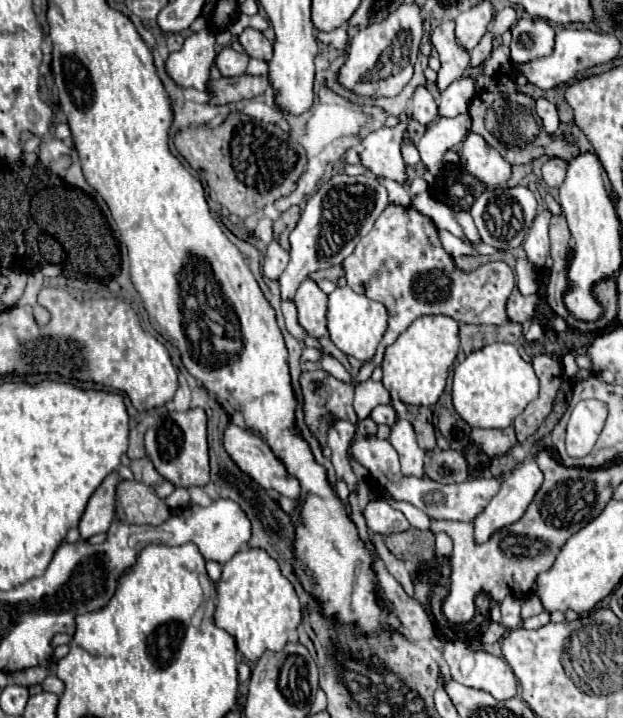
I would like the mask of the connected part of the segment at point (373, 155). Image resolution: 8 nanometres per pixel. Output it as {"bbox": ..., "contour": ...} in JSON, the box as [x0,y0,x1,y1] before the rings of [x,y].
{"bbox":[360,114,408,184],"contour":[[[402,114],[398,126],[374,130],[362,140],[364,150],[360,154],[360,162],[376,178],[396,180],[398,184],[404,184],[408,180],[406,164],[400,154],[400,144],[404,140],[406,126],[408,126],[408,116]]]}

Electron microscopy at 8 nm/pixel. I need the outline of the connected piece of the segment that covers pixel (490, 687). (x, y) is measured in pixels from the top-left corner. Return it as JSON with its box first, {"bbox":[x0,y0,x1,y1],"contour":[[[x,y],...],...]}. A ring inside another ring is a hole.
{"bbox":[444,642,518,700],"contour":[[[448,642],[444,648],[444,658],[450,666],[452,678],[464,686],[486,690],[498,700],[516,696],[518,682],[504,658],[492,656],[484,650],[472,652],[464,642]]]}

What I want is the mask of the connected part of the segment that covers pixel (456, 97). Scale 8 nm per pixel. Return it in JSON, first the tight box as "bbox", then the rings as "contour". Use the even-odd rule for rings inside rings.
{"bbox":[438,78,476,118],"contour":[[[460,78],[458,82],[452,82],[442,94],[438,102],[438,118],[454,118],[458,114],[466,114],[470,106],[470,98],[476,94],[474,80]]]}

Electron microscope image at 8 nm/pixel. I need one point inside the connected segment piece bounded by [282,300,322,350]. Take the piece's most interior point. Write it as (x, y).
(288, 309)

